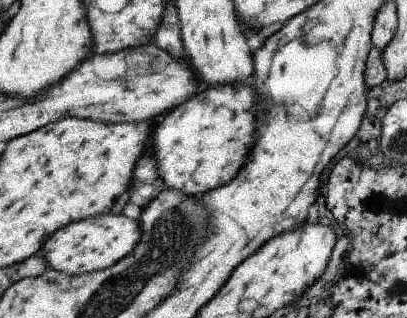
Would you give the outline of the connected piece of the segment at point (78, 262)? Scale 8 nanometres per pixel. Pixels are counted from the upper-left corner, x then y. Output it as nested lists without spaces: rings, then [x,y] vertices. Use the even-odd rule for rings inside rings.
[[[94,216],[88,220],[80,220],[76,224],[68,224],[52,234],[38,254],[46,260],[50,270],[64,272],[68,276],[82,276],[90,272],[100,272],[112,268],[120,262],[128,252],[136,248],[140,240],[140,220],[130,220],[122,216]]]

